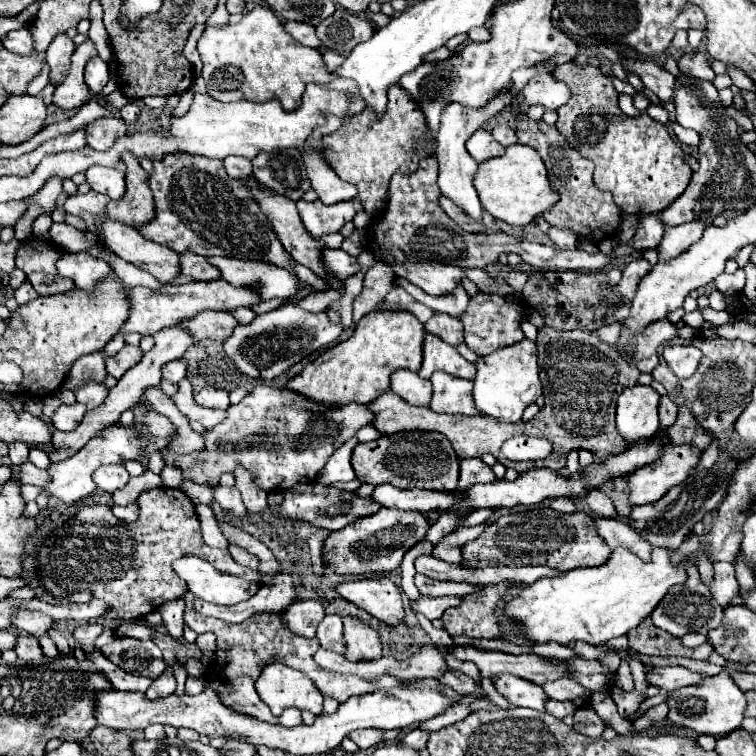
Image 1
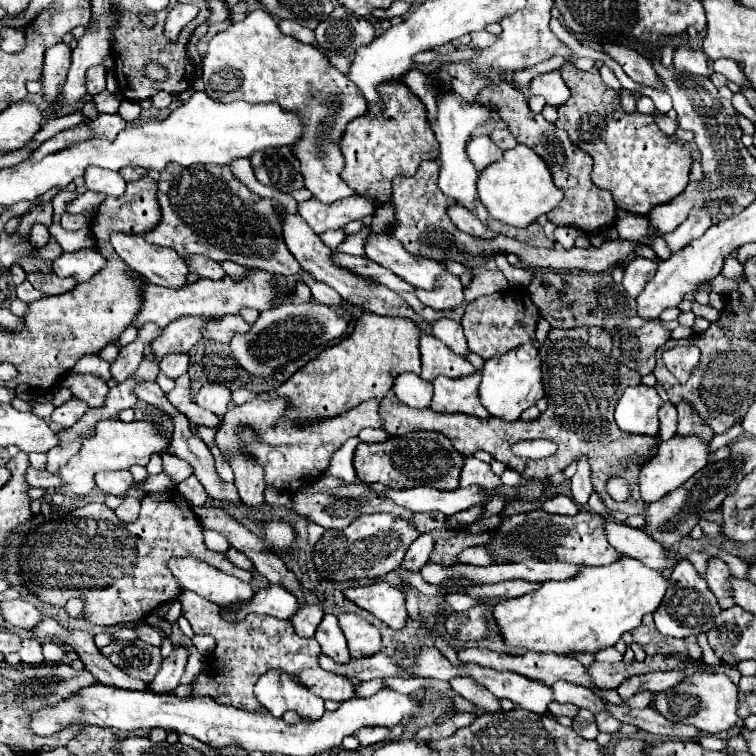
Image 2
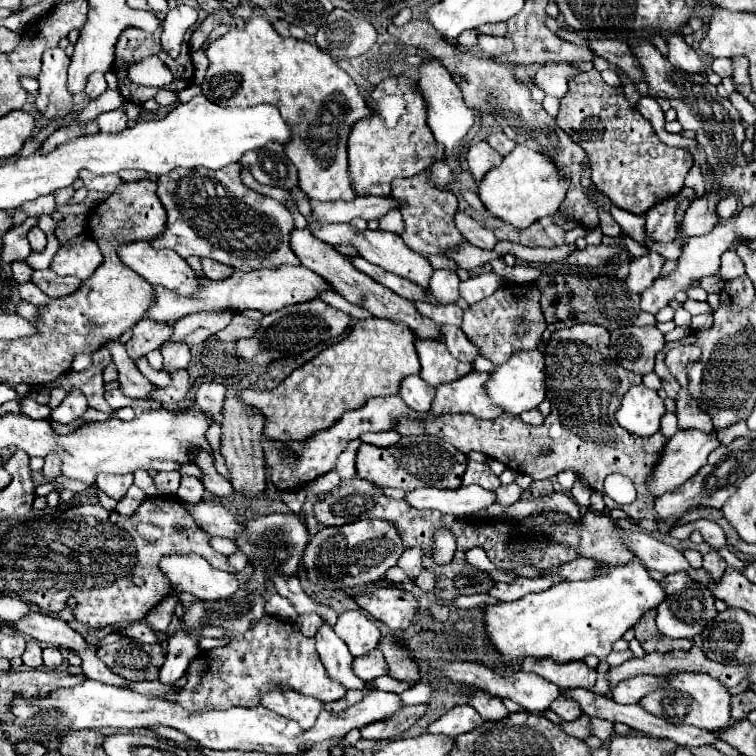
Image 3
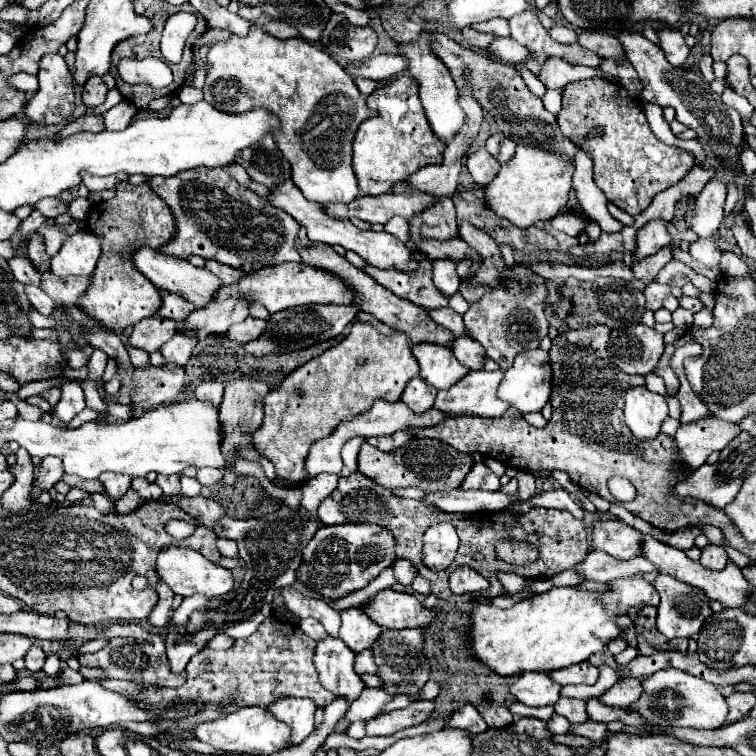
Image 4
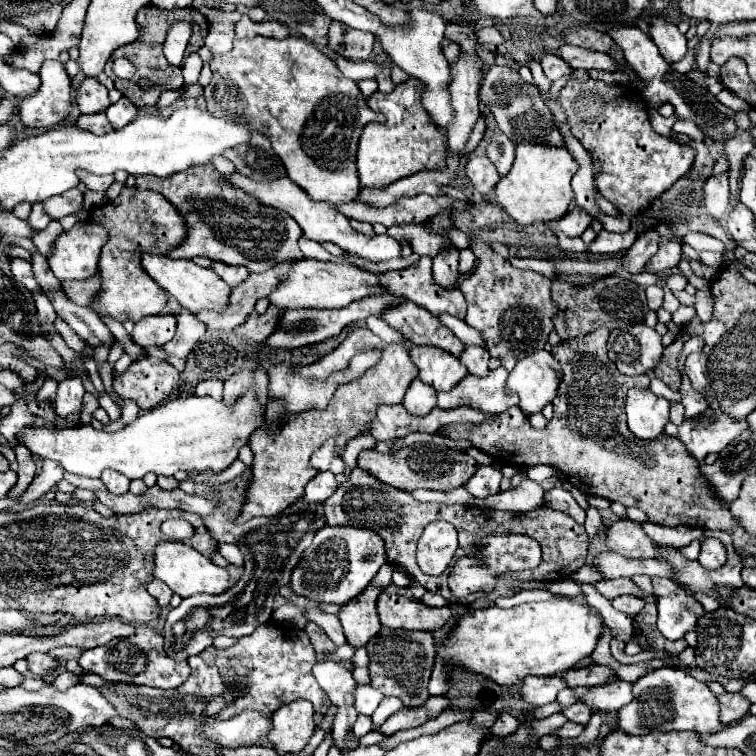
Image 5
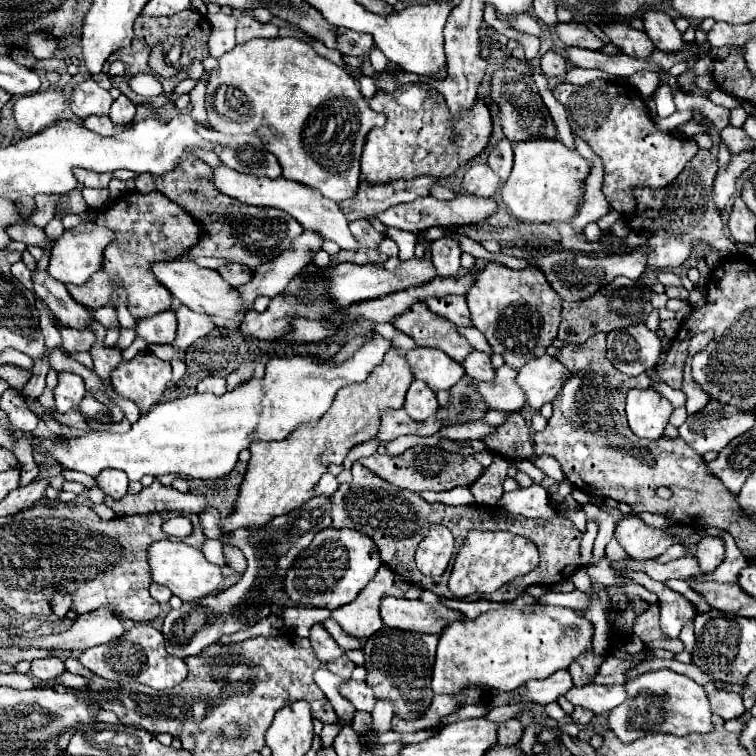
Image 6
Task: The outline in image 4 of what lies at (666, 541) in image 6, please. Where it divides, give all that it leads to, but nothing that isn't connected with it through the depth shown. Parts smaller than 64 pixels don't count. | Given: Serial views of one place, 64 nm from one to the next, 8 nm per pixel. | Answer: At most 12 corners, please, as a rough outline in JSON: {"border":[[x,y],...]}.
{"border":[[622,520],[594,522],[594,550],[642,556],[642,534]]}

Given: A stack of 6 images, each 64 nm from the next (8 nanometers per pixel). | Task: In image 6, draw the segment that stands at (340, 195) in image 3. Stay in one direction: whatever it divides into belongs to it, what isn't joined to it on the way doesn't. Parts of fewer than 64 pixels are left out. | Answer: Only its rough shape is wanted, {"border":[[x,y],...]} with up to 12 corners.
{"border":[[300,38],[250,40],[208,122],[256,134],[282,176],[356,194],[374,112]]}

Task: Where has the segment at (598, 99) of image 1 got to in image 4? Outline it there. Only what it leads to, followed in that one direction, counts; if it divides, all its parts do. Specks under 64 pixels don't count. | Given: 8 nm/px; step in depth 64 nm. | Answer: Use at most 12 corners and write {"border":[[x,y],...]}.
{"border":[[602,78],[564,88],[558,124],[630,216],[678,184],[692,152],[652,134]]}

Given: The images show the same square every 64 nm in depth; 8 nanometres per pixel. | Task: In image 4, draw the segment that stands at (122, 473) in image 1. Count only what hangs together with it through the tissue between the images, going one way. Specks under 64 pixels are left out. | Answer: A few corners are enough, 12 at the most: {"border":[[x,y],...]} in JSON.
{"border":[[104,472],[100,482],[112,498],[128,492],[132,478]]}

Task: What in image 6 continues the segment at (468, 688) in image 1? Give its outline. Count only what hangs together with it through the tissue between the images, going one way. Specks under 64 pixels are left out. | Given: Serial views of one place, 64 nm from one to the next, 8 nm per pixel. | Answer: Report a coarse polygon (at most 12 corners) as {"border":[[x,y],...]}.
{"border":[[518,720],[500,724],[498,742],[514,746],[520,742],[522,724]]}

